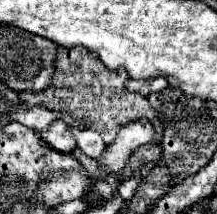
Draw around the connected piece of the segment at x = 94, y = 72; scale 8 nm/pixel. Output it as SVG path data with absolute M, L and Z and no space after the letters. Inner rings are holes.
M74 46L74 48L58 48L56 54L56 76L52 80L52 84L48 86L48 90L40 92L40 94L20 94L22 100L26 100L28 106L40 104L48 110L62 110L68 112L70 116L74 116L76 120L84 122L86 128L96 130L102 140L114 142L114 136L118 136L118 130L122 126L126 126L126 122L138 120L138 118L148 118L154 126L156 126L155 144L160 144L163 133L163 126L160 120L156 120L156 112L150 106L150 102L142 96L142 94L134 94L130 90L126 90L126 80L130 76L126 74L126 70L108 70L106 66L102 66L102 62L90 54L88 50Z

